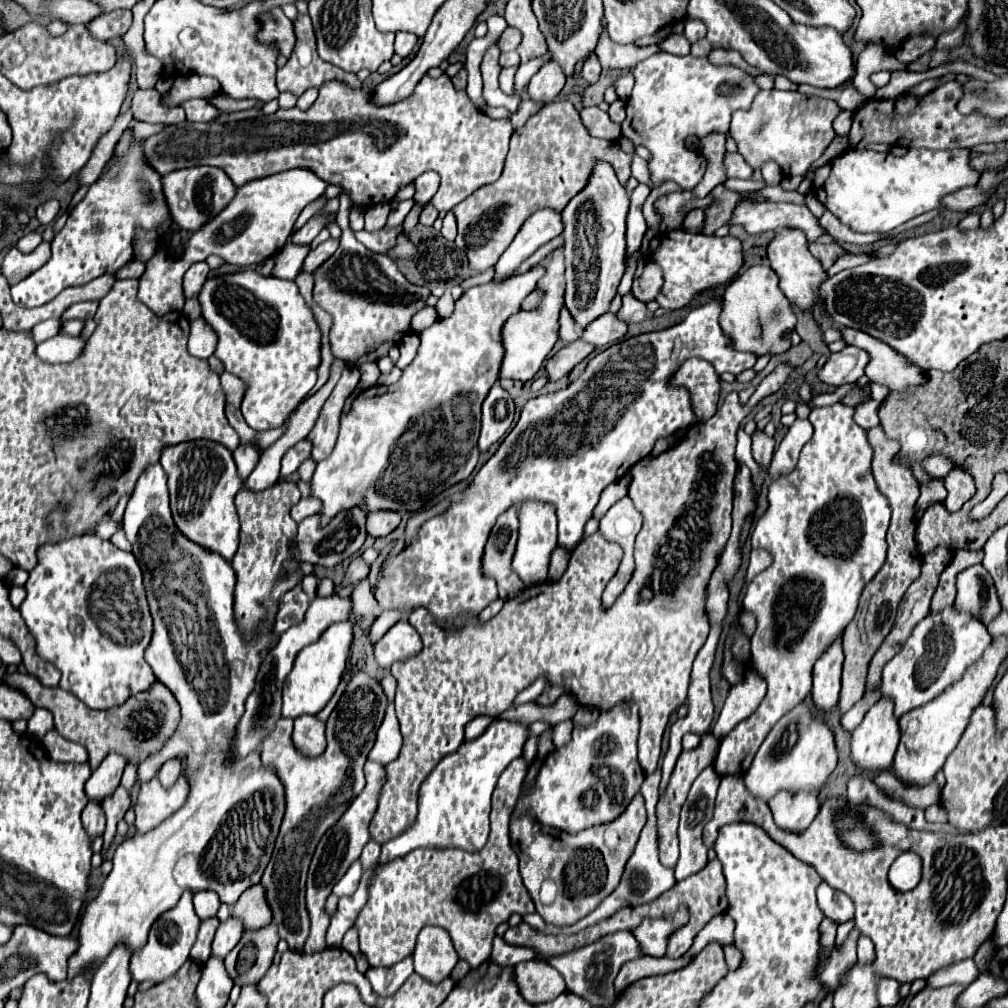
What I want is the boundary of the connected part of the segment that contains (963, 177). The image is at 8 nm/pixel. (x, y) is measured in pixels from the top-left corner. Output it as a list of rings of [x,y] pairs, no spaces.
[[[909,148],[905,156],[875,150],[847,150],[817,170],[813,190],[845,226],[859,232],[891,232],[903,222],[935,210],[941,200],[963,186],[975,186],[981,172],[971,166],[971,150]]]

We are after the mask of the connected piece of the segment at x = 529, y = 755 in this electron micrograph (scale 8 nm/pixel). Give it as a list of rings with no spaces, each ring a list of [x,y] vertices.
[[[532,736],[526,741],[522,758],[529,764],[533,761],[537,754],[537,742],[539,741],[539,736]]]

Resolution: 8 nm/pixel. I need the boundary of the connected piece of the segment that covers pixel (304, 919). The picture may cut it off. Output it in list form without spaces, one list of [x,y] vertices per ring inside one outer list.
[[[357,672],[347,684],[345,694],[327,720],[327,750],[319,758],[307,758],[293,748],[294,720],[282,717],[275,730],[263,740],[261,762],[275,770],[285,788],[285,816],[275,842],[269,866],[261,878],[267,894],[267,904],[273,912],[273,922],[279,926],[279,936],[287,940],[295,952],[303,950],[309,936],[309,914],[305,904],[305,878],[311,856],[319,838],[339,820],[355,796],[363,790],[363,764],[375,742],[375,732],[381,726],[387,708],[387,698],[377,680],[365,672]]]

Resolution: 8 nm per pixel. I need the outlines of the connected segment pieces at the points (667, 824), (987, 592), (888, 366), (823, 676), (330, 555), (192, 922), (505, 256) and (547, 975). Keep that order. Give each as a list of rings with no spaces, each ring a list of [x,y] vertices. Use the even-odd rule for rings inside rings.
[[[703,734],[701,736],[701,742],[697,748],[693,750],[683,750],[675,764],[675,770],[673,770],[669,783],[667,785],[665,793],[659,798],[656,805],[656,814],[657,814],[657,830],[659,836],[659,858],[661,864],[665,864],[667,868],[673,868],[677,864],[679,858],[679,841],[678,841],[678,825],[680,819],[680,812],[687,798],[687,792],[693,784],[693,780],[701,774],[703,768],[711,766],[713,764],[713,758],[715,758],[715,750],[717,750],[719,742],[713,734]]]
[[[973,564],[973,566],[965,568],[963,572],[959,572],[959,576],[957,576],[957,598],[955,598],[953,610],[963,610],[975,618],[981,618],[983,624],[989,624],[995,618],[995,614],[999,614],[1001,604],[999,604],[995,586],[993,586],[993,578],[989,576],[989,572],[985,570],[983,564]]]
[[[853,328],[843,330],[843,340],[869,352],[871,362],[865,374],[869,376],[869,380],[885,384],[889,392],[901,394],[925,382],[925,372],[917,366],[907,366],[907,358],[903,358],[903,354],[895,354],[895,350],[891,350],[891,346],[887,346],[885,342],[879,342],[877,338],[871,338],[869,334]]]
[[[837,638],[823,652],[823,656],[815,662],[815,668],[813,668],[811,696],[819,710],[831,710],[839,700],[841,664],[843,664],[843,650],[841,650],[841,638]]]
[[[343,510],[343,514],[339,514],[339,518],[333,518],[327,526],[319,526],[319,514],[305,518],[299,524],[299,532],[295,538],[299,560],[309,564],[321,564],[327,568],[343,562],[363,546],[367,538],[365,522],[367,522],[367,514],[363,514],[363,510]]]
[[[187,890],[187,892],[183,892],[183,898],[177,902],[175,908],[167,910],[163,916],[159,916],[153,922],[147,944],[131,956],[129,970],[131,970],[133,980],[137,980],[137,982],[151,980],[151,982],[159,984],[159,982],[171,978],[183,966],[183,962],[189,958],[189,950],[193,948],[193,944],[197,940],[199,924],[201,924],[201,920],[193,908],[193,894]]]
[[[539,210],[521,226],[519,234],[511,242],[511,246],[501,254],[495,264],[493,282],[507,280],[531,254],[535,254],[543,244],[553,240],[563,232],[561,216],[553,210]]]
[[[521,962],[515,966],[515,976],[523,998],[531,1004],[551,1002],[567,990],[563,976],[547,962]]]

